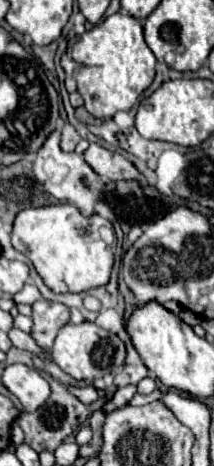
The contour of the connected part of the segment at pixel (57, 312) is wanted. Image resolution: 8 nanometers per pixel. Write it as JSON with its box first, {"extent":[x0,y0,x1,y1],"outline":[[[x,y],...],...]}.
{"extent":[32,300,70,350],"outline":[[[38,300],[32,304],[32,338],[38,346],[44,350],[52,348],[52,342],[56,338],[56,332],[70,320],[70,308],[60,302],[48,302]]]}

